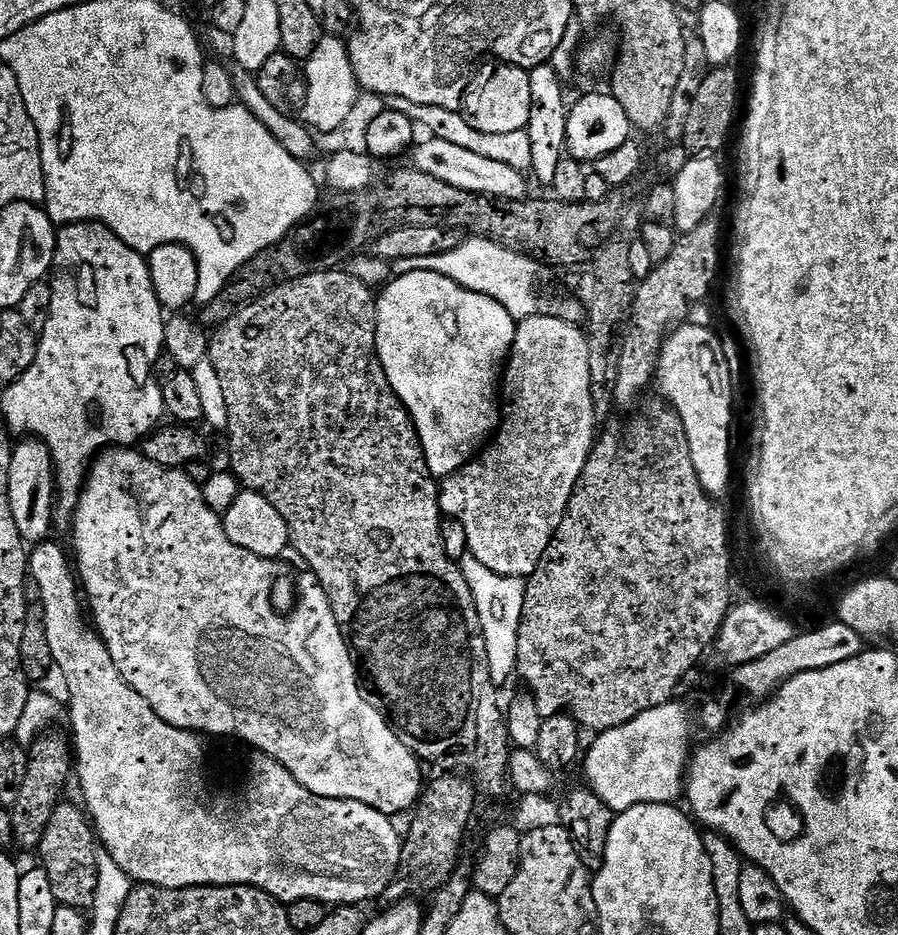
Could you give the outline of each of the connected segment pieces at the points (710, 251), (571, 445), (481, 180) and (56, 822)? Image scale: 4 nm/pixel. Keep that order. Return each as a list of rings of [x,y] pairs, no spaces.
[[[708,217],[694,231],[681,235],[670,257],[655,265],[650,275],[637,285],[630,321],[633,329],[625,337],[618,364],[618,380],[612,391],[613,405],[619,411],[637,407],[637,397],[655,379],[666,333],[685,323],[691,308],[707,299],[720,262],[720,224],[716,219]]]
[[[539,314],[519,321],[514,334],[512,350],[508,354],[506,367],[502,372],[502,423],[495,433],[494,439],[483,449],[484,464],[480,458],[473,459],[471,462],[459,468],[454,474],[443,477],[439,481],[440,490],[440,510],[445,517],[462,522],[466,529],[466,538],[468,539],[468,550],[471,556],[478,558],[486,570],[494,570],[494,574],[503,576],[518,576],[527,578],[534,574],[534,570],[542,562],[550,542],[556,537],[556,532],[560,528],[560,523],[564,521],[564,514],[568,511],[568,503],[574,494],[576,484],[580,481],[582,470],[588,461],[588,455],[598,439],[598,421],[594,414],[594,402],[590,394],[590,346],[585,329],[579,323],[564,321],[557,314]]]
[[[436,137],[426,138],[420,146],[413,149],[412,166],[424,174],[436,178],[438,181],[446,182],[447,185],[454,186],[463,192],[474,193],[481,196],[490,196],[493,199],[502,199],[506,202],[515,202],[527,199],[529,195],[526,176],[523,171],[514,169],[512,165],[504,164],[478,156],[473,152],[465,150]]]
[[[61,802],[50,817],[50,826],[38,849],[39,863],[49,875],[51,889],[58,905],[88,910],[96,903],[98,890],[98,837],[94,825],[79,803]]]

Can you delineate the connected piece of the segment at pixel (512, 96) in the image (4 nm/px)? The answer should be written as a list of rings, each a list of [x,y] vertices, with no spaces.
[[[484,62],[475,72],[464,91],[462,113],[465,121],[483,134],[513,134],[527,129],[531,106],[529,69],[503,62]]]

